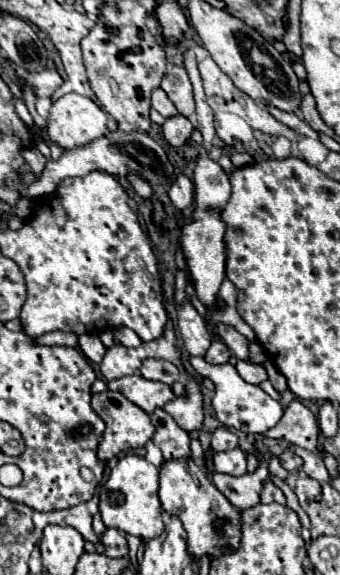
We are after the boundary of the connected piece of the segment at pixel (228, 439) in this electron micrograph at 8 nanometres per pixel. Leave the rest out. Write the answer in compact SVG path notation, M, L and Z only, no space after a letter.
M220 426L212 432L212 450L214 452L226 452L226 450L234 450L238 446L238 436L232 434L228 428Z

